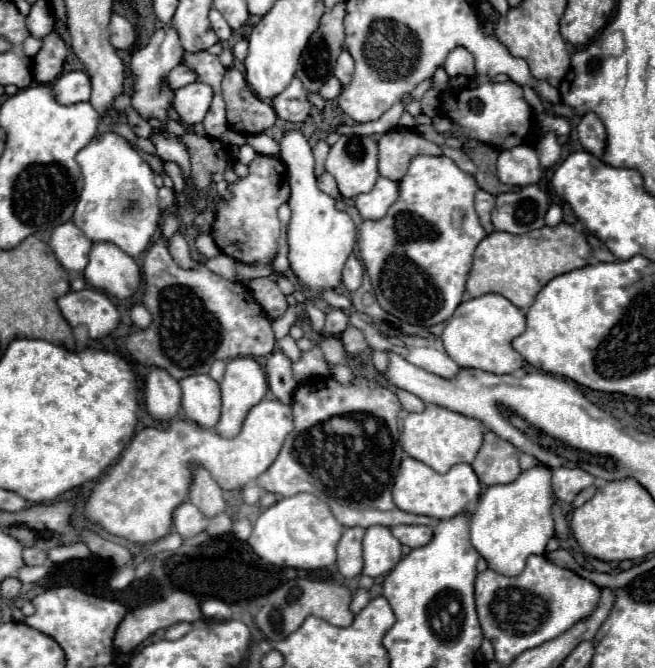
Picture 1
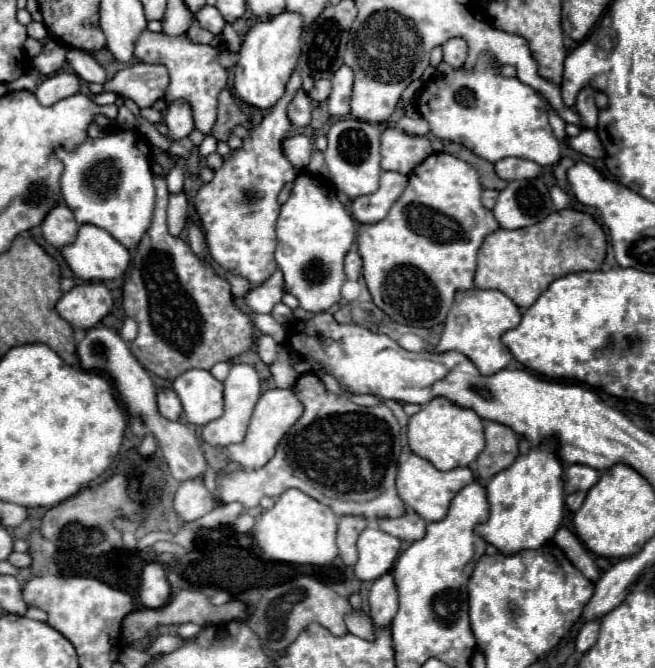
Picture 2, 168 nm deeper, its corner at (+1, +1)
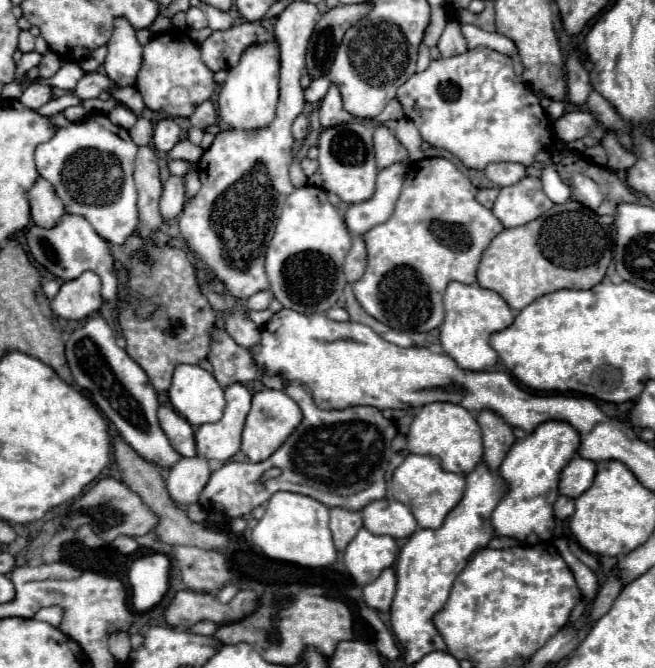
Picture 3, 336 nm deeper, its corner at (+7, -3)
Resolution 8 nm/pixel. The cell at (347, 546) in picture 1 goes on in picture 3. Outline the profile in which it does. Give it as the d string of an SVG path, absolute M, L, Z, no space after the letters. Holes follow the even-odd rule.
M330 507L330 529L334 537L334 545L338 551L350 543L350 539L362 527L362 515L358 511L350 511L344 507Z

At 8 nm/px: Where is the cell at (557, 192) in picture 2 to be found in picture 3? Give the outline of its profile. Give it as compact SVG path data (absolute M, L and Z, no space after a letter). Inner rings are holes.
M546 165L542 171L542 185L544 185L544 193L554 201L554 203L566 203L570 199L570 187L560 179L558 171L554 165Z

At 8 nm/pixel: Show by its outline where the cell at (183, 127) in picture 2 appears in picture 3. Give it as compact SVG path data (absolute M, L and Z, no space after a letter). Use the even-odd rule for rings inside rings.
M162 119L156 123L154 137L152 137L156 151L168 153L178 141L180 141L180 127L172 119Z

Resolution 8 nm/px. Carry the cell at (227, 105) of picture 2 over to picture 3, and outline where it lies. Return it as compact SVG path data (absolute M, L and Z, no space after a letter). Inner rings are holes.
M210 101L198 105L196 111L188 117L190 125L192 127L198 127L198 129L204 129L206 125L214 125L216 119L218 119L218 113L216 113L216 109L214 109L214 105Z

